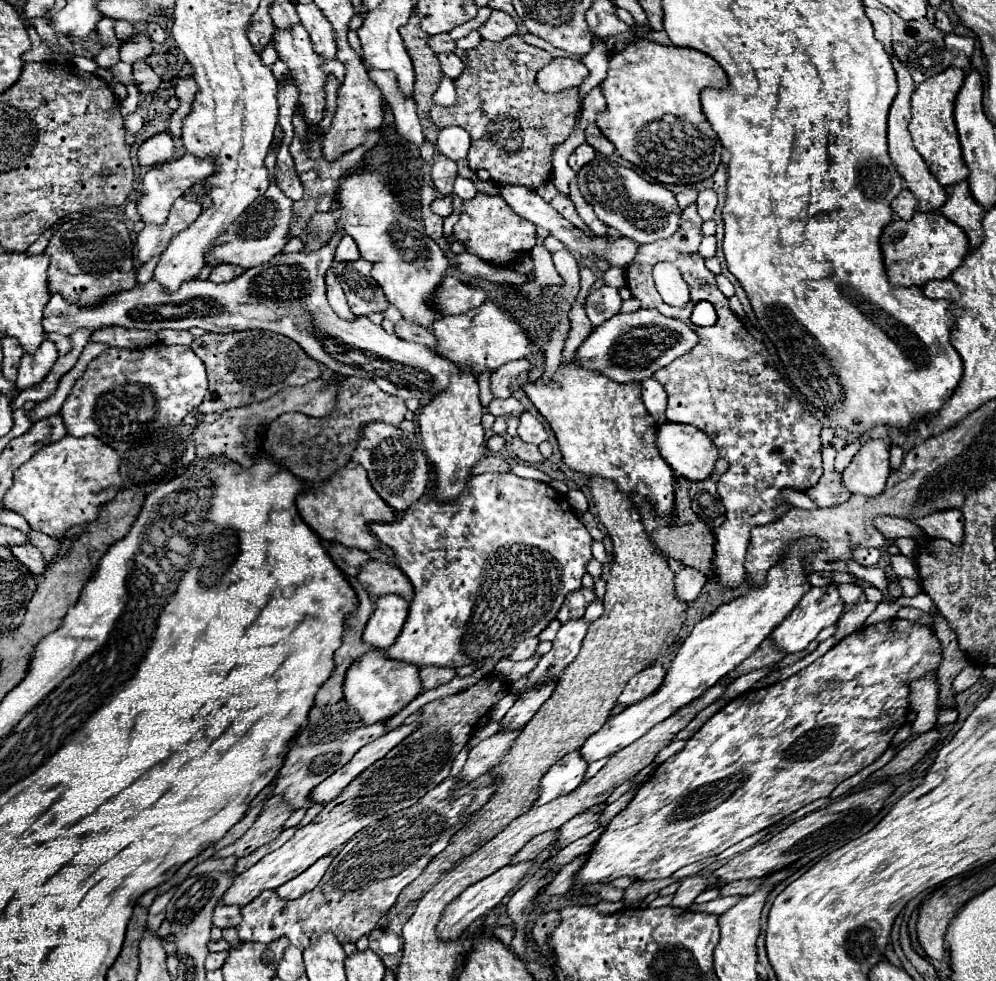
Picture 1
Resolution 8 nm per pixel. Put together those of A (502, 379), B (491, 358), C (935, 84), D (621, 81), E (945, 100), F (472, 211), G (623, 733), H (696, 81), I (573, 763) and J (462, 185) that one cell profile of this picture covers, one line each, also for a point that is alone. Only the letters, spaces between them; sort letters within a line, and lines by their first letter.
A
B
C E
D H
F
G
I
J

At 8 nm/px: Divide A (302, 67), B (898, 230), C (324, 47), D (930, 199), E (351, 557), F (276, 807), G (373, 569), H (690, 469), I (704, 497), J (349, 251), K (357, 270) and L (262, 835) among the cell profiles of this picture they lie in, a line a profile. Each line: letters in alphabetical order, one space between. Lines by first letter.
A
B
C
D
E
F L
G
H
I
J
K

